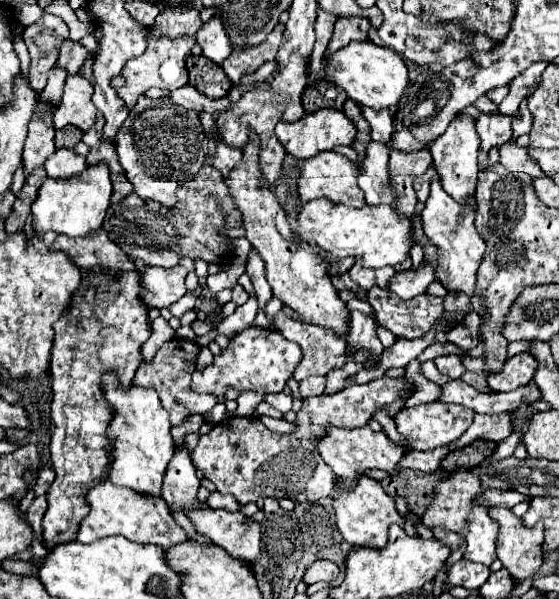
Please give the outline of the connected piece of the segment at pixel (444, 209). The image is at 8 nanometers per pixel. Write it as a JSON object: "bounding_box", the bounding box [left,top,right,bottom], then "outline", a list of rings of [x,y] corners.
{"bounding_box":[421,175,485,297],"outline":[[[439,175],[431,181],[431,193],[421,211],[423,233],[437,247],[437,277],[449,291],[463,291],[469,297],[475,293],[477,283],[477,267],[481,265],[485,253],[485,241],[479,237],[475,229],[475,205],[459,205],[451,195],[447,195],[441,187]]]}

